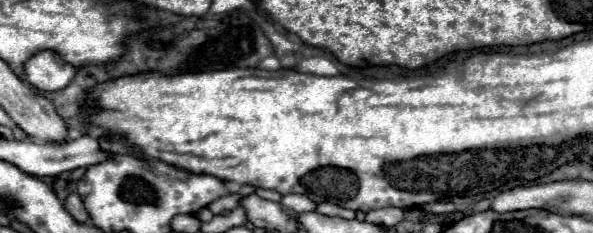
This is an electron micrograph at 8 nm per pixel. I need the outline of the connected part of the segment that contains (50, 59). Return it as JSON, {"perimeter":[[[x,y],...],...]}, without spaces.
{"perimeter":[[[38,51],[24,63],[24,79],[40,91],[48,91],[48,93],[60,91],[72,81],[72,77],[74,77],[74,67],[70,63],[64,63],[64,59],[56,55],[56,51]]]}

